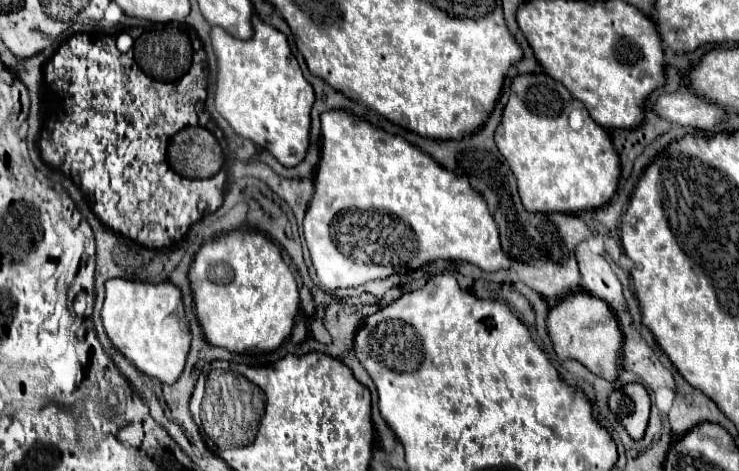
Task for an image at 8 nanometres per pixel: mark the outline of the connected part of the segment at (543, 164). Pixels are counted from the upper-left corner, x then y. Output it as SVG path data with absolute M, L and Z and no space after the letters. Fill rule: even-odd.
M548 73L518 75L512 81L510 99L504 107L504 117L496 131L496 145L506 157L518 181L520 199L528 211L578 213L586 209L598 209L604 207L616 193L620 179L620 157L616 157L616 149L612 149L612 139L608 137L608 131L594 123L582 101L574 99L570 91ZM572 107L578 107L584 115L584 125L578 131L568 125L568 115Z

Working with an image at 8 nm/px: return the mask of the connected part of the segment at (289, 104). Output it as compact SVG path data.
M258 17L252 25L254 37L248 41L212 27L212 45L218 57L216 109L238 135L270 151L284 167L296 167L308 151L314 89L304 79L286 37Z

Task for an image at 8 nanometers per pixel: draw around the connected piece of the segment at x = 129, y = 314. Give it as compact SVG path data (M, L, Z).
M108 279L106 301L102 307L102 323L114 347L144 375L156 377L162 383L172 385L184 371L192 333L184 315L182 293L170 281L146 283Z

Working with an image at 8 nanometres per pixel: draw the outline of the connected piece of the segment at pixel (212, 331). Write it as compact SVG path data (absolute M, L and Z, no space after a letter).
M236 229L204 243L190 269L190 283L194 291L196 317L202 325L204 337L214 347L224 347L234 353L242 353L246 349L274 351L292 333L294 319L300 309L298 285L290 267L284 263L278 245L260 231Z

